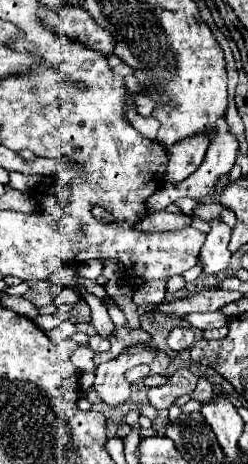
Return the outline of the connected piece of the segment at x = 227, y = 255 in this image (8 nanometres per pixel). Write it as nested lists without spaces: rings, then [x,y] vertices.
[[[211,222],[211,232],[201,248],[199,262],[203,266],[203,274],[219,274],[231,264],[231,252],[227,250],[231,238],[231,228],[223,222]]]

